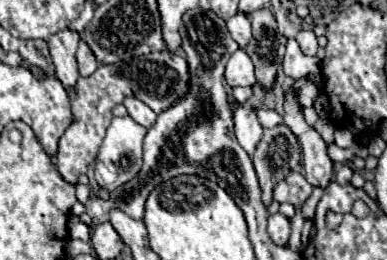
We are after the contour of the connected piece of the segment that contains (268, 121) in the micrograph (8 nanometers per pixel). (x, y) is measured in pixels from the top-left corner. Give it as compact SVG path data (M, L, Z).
M261 109L261 111L257 113L257 117L259 117L259 123L261 123L263 127L273 127L273 125L283 123L281 115L275 113L275 111L265 111L265 109Z

